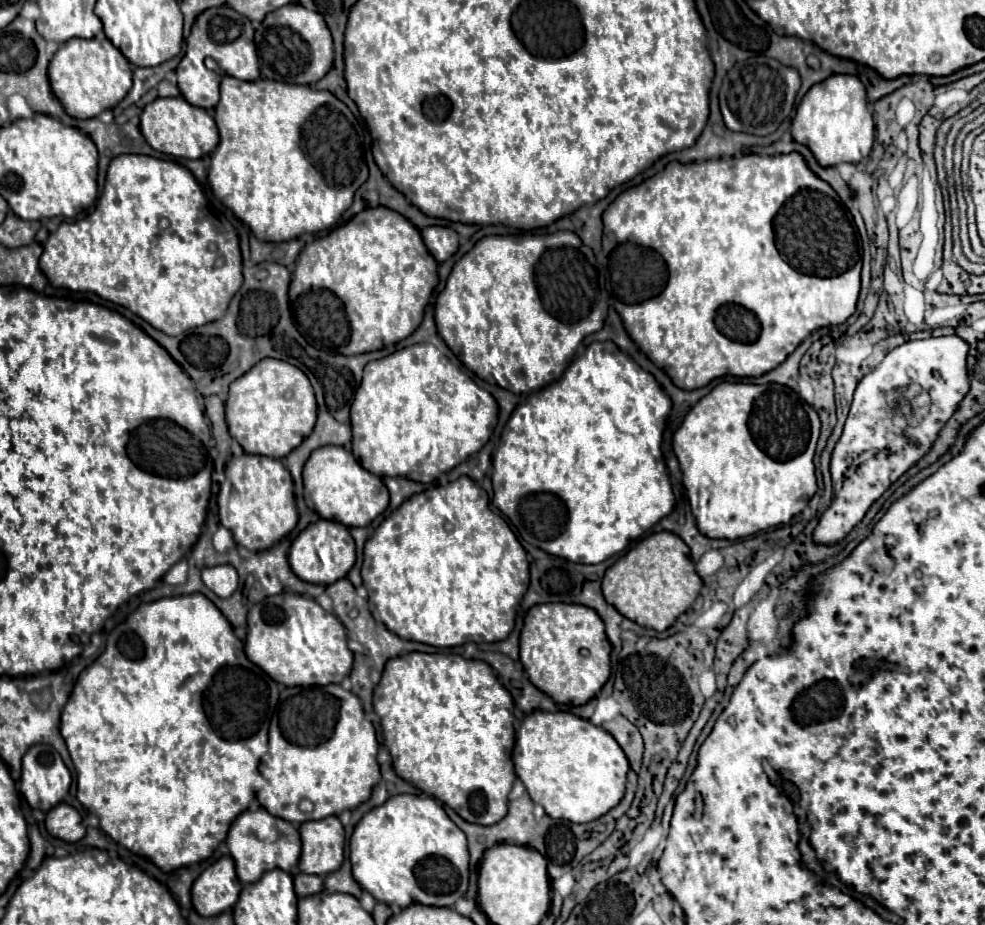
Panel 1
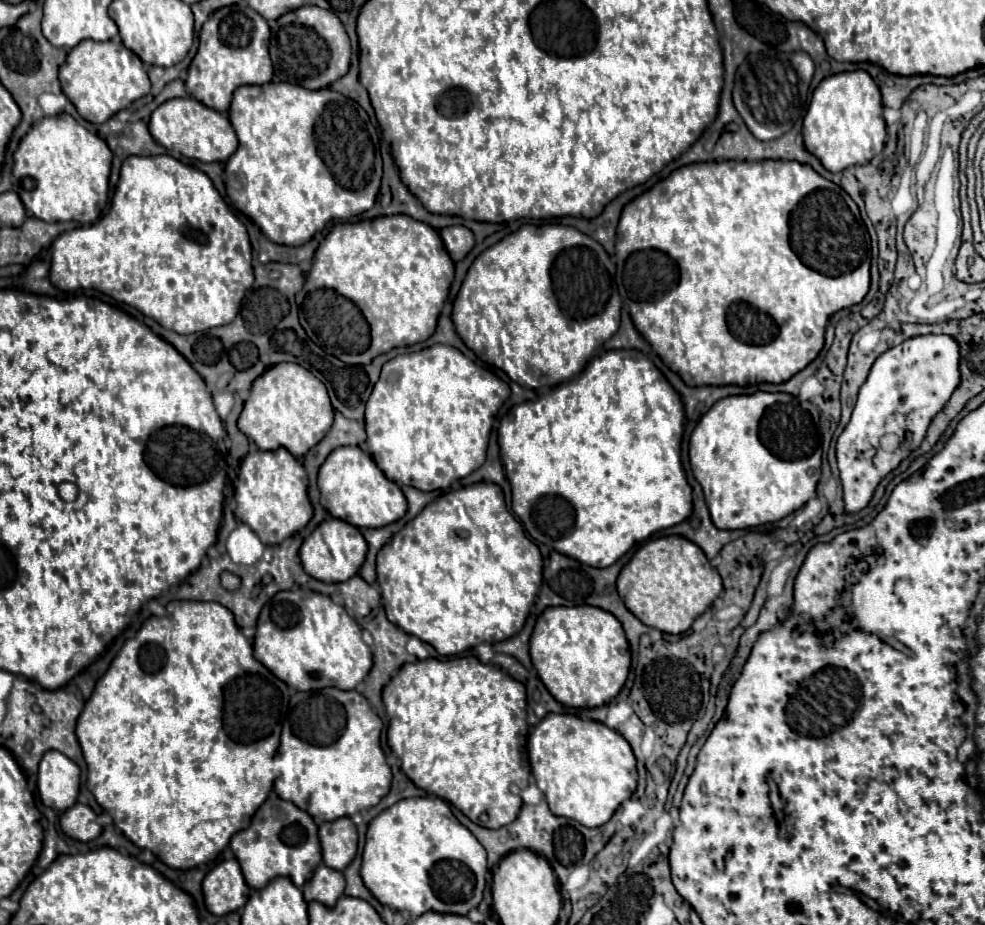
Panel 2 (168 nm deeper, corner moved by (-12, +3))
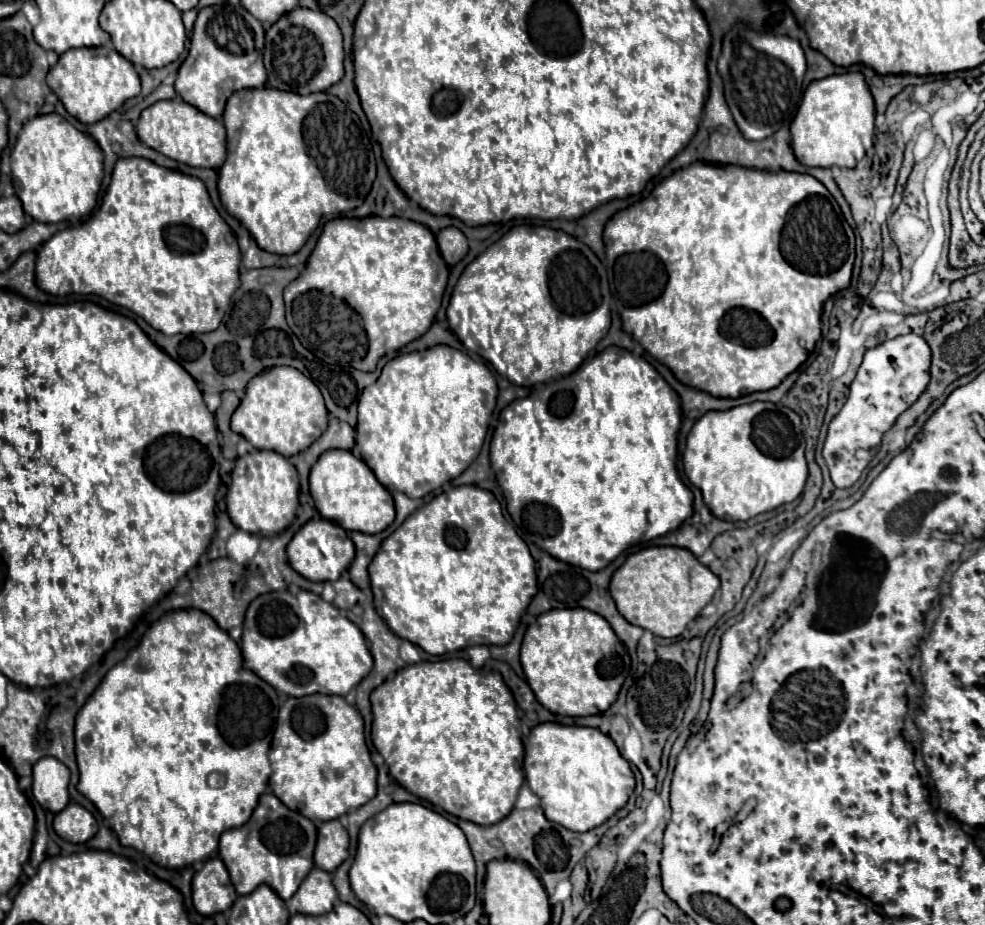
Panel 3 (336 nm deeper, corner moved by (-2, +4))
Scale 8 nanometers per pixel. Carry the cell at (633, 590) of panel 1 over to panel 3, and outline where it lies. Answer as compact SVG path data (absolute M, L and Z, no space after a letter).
M649 546L631 554L625 564L615 570L609 592L625 620L655 636L675 638L701 612L701 608L711 602L717 588L719 578L687 548Z

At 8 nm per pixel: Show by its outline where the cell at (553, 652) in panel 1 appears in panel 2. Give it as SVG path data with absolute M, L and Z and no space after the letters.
M591 605L551 607L535 623L531 661L555 701L575 709L593 709L619 695L629 675L631 653L623 627L611 613Z

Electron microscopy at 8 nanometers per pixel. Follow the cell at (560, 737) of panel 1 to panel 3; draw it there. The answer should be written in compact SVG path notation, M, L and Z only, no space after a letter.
M537 724L525 742L523 768L527 784L539 796L545 816L573 832L587 832L603 824L625 806L635 788L629 762L619 754L615 742L601 730L587 726Z

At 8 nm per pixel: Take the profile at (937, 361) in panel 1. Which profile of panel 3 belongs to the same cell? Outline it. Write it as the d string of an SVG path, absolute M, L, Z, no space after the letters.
M897 336L865 352L859 372L851 382L849 398L829 424L823 446L823 458L837 488L851 488L861 478L867 464L875 458L885 432L889 432L897 418L919 400L919 396L927 390L929 380L931 348L923 336Z

